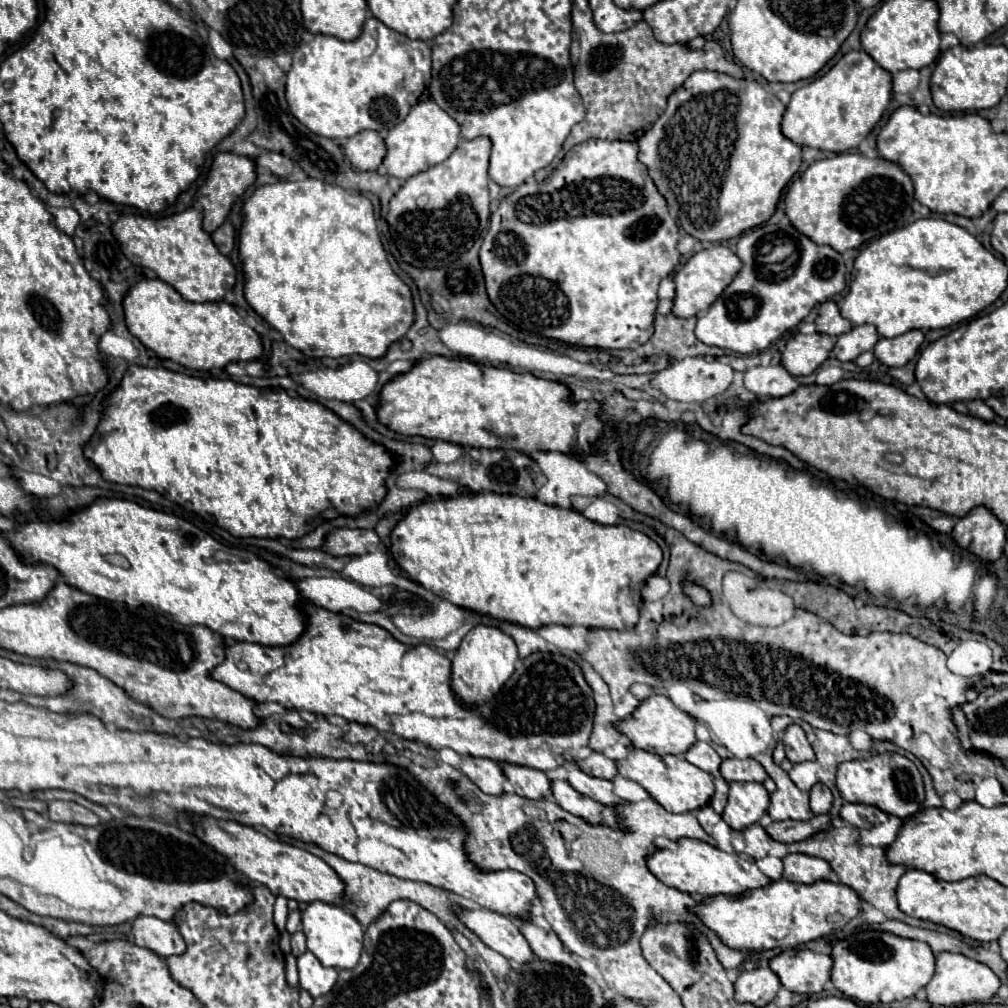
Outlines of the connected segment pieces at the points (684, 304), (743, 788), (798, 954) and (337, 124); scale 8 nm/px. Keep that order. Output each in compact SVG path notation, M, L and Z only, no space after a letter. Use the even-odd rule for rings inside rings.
M712 245L708 249L702 249L690 261L676 271L674 283L676 283L676 299L674 299L674 313L676 317L692 317L702 311L706 311L720 295L722 291L732 283L736 273L742 269L740 257L726 245Z
M730 783L728 803L722 811L722 819L740 831L754 825L768 809L770 795L762 783Z
M786 949L770 959L770 969L792 993L820 993L830 979L832 959L810 949Z
M376 17L366 19L362 35L354 41L342 41L330 35L312 34L305 30L300 45L296 47L292 69L288 71L286 101L292 115L312 133L322 137L342 139L364 129L384 133L404 121L408 111L420 101L420 97L428 93L428 85L432 81L430 69L430 47L424 41L412 41L406 35L386 27Z

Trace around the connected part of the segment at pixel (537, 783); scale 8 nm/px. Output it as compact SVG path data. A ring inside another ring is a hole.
M504 765L502 773L506 775L506 779L510 781L510 785L514 787L514 793L528 797L528 799L540 799L540 797L550 797L550 779L538 771L538 769L530 769L530 767L522 767L522 765Z

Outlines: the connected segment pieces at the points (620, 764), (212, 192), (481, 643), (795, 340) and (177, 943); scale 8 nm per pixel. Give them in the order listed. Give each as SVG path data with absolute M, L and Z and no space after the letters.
M630 745L628 759L616 761L616 767L624 779L638 783L642 789L650 793L652 799L656 799L670 813L686 813L702 809L704 805L710 803L710 797L714 793L714 781L708 773L688 763L686 759L678 759L674 755L656 755Z
M218 153L216 155L212 169L208 173L208 179L204 181L204 185L196 193L196 201L204 209L204 229L208 233L214 233L224 223L224 219L232 211L232 205L256 181L256 169L254 167L256 167L256 163L252 157L244 157L244 155L236 155L236 153Z
M476 625L468 631L464 641L460 643L454 659L452 659L452 689L456 697L466 705L478 705L494 697L504 681L514 673L514 665L518 659L516 643L502 629L492 625Z
M796 333L786 343L786 349L782 353L782 365L796 377L810 375L828 359L832 347L834 341L826 333Z
M138 917L132 923L132 933L138 947L150 949L162 959L182 955L186 951L186 943L174 923L166 923L156 917Z

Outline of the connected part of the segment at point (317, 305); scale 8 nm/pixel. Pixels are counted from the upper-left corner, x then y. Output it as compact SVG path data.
M304 179L304 181L280 181L274 185L266 185L254 191L254 195L244 203L242 207L242 217L244 225L240 231L240 257L244 263L244 273L246 273L246 301L252 305L252 309L266 319L276 331L284 335L284 341L292 345L294 349L302 351L308 357L322 359L322 357L344 357L344 355L362 355L368 359L382 359L388 353L388 347L396 341L400 341L406 331L414 323L414 303L412 303L412 291L410 287L392 271L388 263L388 255L382 247L378 229L376 229L376 217L374 217L374 207L368 197L360 193L348 193L346 189L338 185L328 185L320 179Z

